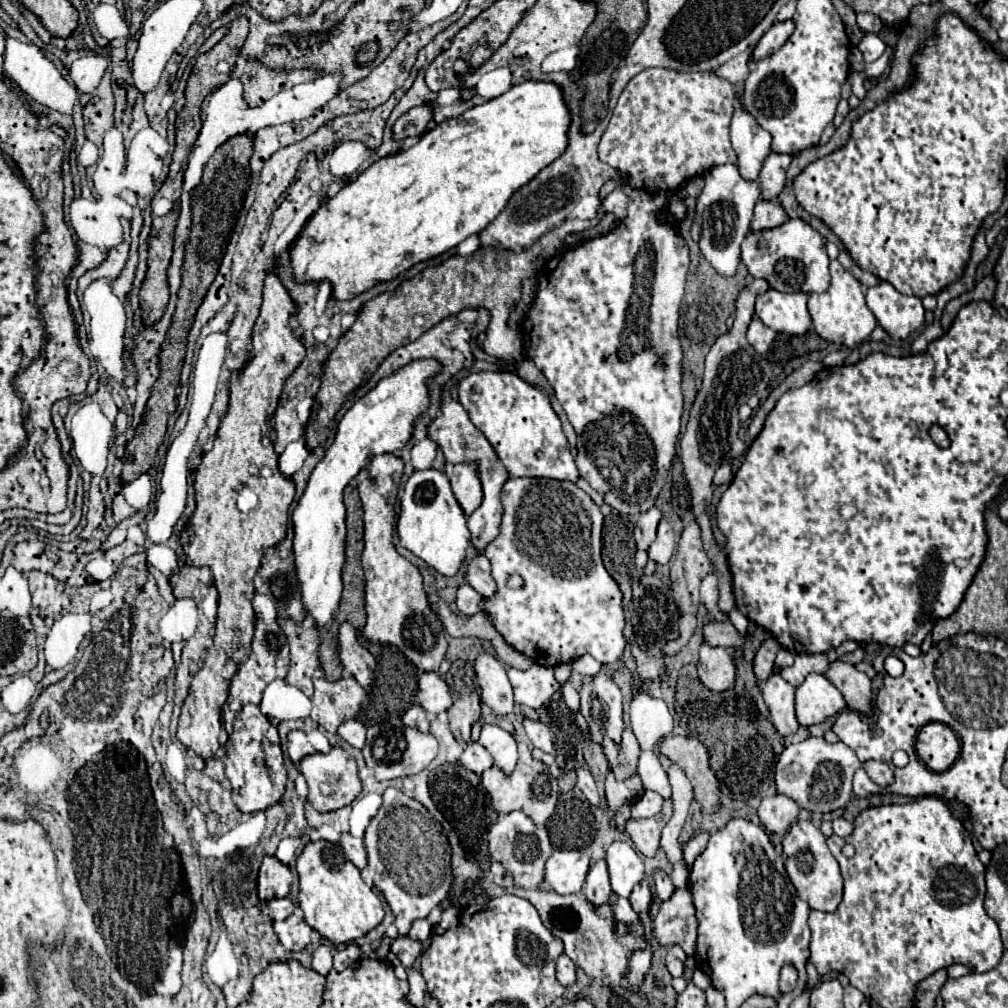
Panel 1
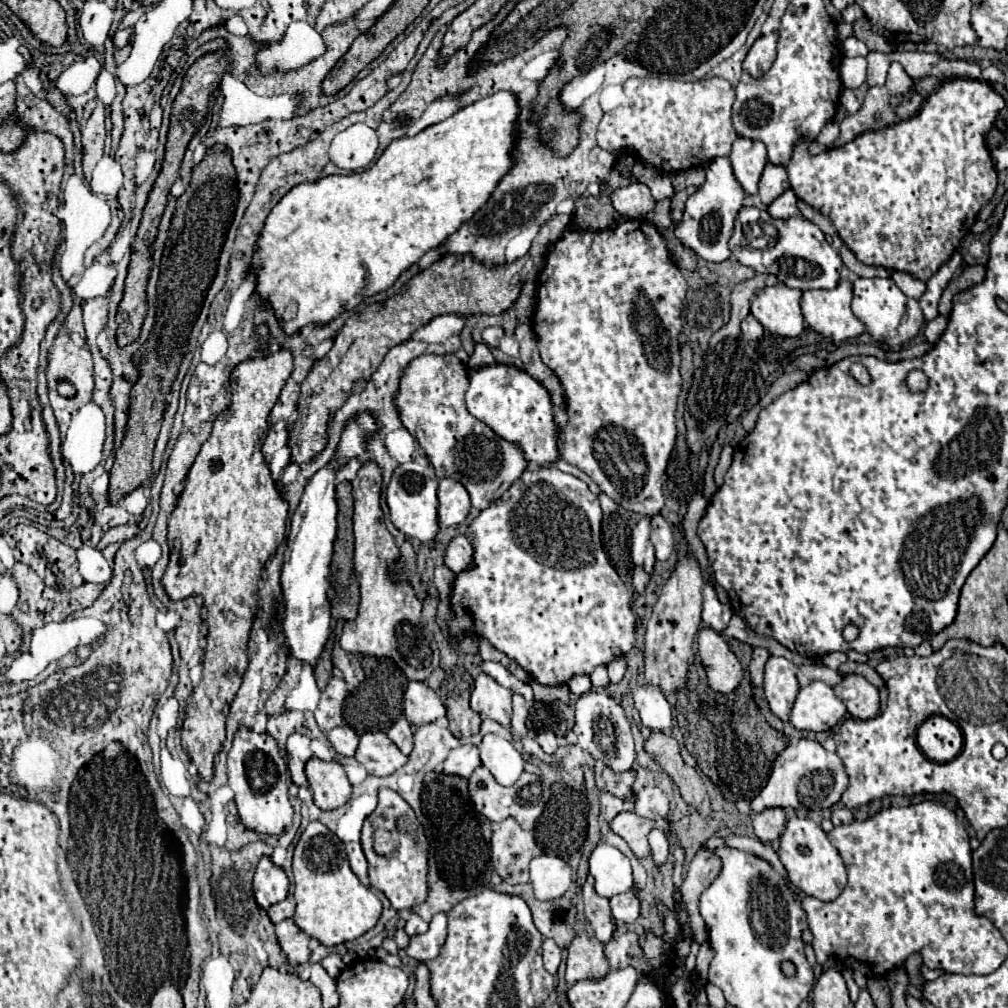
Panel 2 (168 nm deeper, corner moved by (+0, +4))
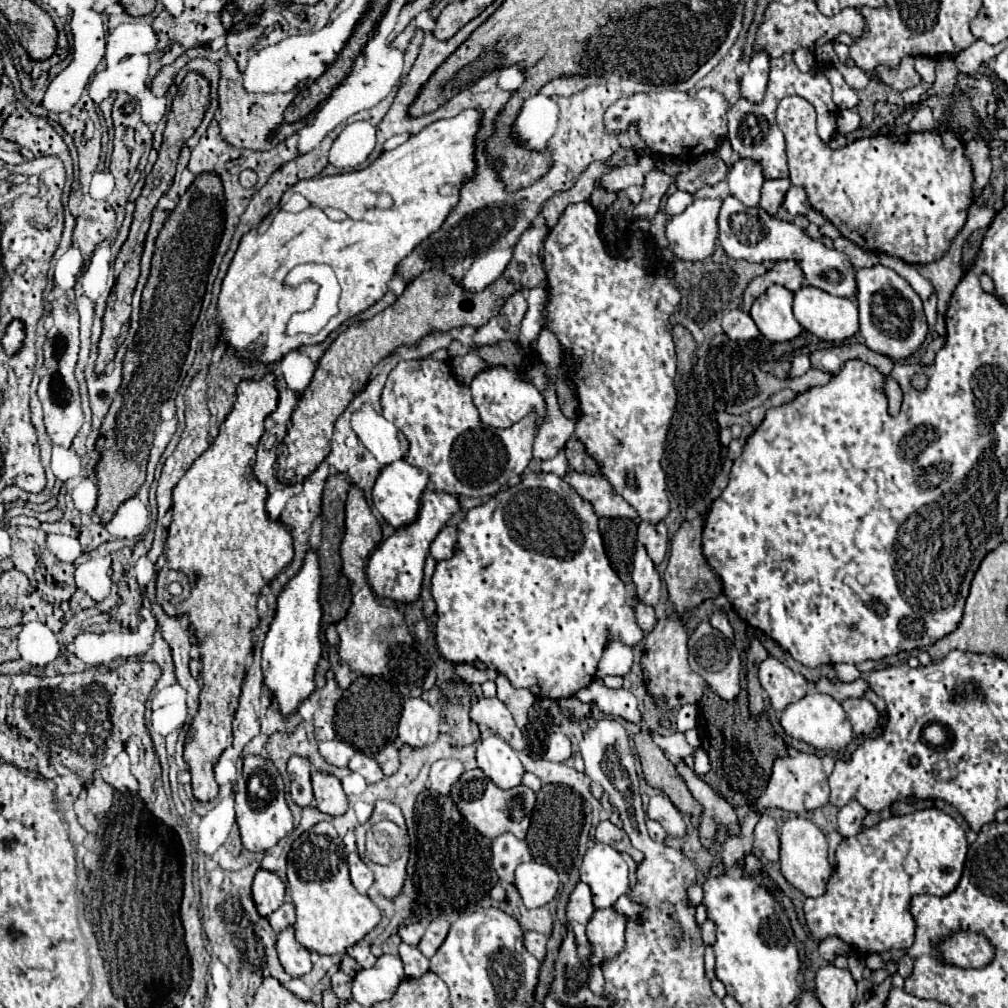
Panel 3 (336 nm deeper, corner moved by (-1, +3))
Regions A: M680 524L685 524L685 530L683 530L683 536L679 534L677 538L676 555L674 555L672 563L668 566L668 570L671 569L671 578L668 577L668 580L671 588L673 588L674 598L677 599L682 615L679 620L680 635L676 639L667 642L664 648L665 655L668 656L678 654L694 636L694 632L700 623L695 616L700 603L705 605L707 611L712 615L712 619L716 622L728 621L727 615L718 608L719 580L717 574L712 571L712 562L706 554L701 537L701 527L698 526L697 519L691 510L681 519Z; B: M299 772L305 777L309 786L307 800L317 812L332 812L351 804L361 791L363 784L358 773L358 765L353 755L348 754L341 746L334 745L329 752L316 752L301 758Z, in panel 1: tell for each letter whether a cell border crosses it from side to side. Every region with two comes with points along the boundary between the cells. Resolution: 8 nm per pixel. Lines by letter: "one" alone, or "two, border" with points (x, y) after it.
A: two, border (711, 570), (700, 583), (700, 602)
B: one

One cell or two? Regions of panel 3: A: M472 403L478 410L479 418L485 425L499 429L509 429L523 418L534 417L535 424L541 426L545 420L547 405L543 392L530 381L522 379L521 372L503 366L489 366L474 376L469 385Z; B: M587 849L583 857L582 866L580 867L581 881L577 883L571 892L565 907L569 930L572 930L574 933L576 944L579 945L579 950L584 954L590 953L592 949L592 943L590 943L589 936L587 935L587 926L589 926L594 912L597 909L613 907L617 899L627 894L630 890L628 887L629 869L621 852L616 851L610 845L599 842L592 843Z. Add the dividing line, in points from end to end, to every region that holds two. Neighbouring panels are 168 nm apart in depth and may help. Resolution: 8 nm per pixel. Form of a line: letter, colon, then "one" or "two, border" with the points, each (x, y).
A: one
B: two, border (581, 880), (589, 887), (591, 899), (596, 909)

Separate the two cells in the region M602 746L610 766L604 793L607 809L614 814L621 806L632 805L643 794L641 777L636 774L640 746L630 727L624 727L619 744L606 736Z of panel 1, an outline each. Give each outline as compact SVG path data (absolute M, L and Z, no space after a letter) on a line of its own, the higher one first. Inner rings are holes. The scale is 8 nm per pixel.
M624 727L622 740L619 744L606 736L602 740L602 746L614 777L625 780L630 778L633 773L636 773L640 746L630 727Z
M609 769L604 785L607 809L611 814L614 814L621 806L632 805L644 791L639 774L633 773L630 778L620 780L614 777L612 769Z

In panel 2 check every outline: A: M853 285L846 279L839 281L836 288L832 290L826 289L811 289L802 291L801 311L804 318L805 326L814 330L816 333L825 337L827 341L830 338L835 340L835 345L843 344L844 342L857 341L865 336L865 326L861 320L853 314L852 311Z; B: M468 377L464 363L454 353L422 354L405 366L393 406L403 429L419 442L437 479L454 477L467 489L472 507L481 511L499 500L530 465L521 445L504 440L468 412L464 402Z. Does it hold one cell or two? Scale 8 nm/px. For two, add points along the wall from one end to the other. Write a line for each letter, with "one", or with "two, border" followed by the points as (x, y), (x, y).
A: one
B: one

